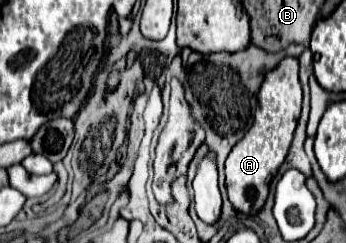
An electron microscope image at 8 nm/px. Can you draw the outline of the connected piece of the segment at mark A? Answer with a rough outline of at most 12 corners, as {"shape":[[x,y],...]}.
{"shape":[[297,58],[261,84],[225,162],[235,210],[257,214],[301,114]]}

